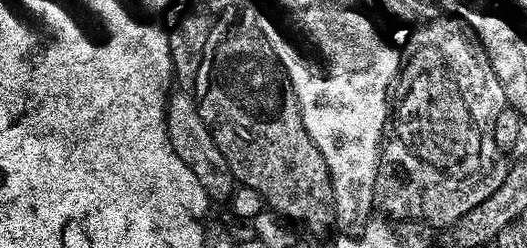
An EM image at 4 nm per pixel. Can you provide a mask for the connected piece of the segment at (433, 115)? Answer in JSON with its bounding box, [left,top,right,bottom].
[374,18,510,232]

